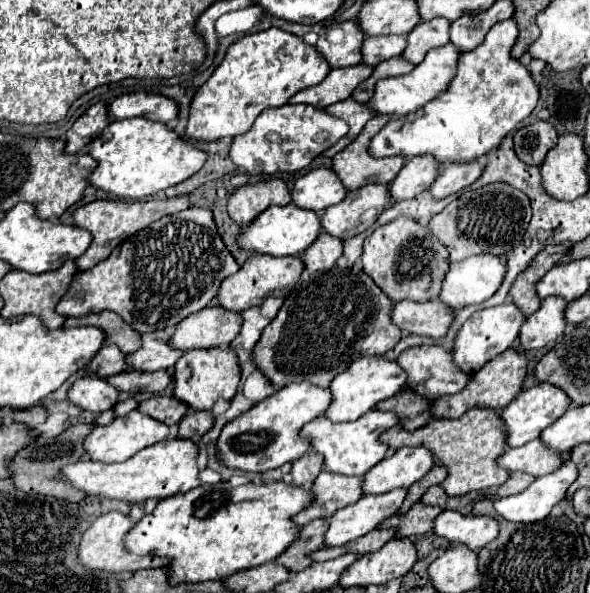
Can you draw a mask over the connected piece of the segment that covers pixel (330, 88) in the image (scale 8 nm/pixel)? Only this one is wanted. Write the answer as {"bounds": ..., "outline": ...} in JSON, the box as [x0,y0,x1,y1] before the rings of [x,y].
{"bounds":[290,64,372,106],"outline":[[[366,64],[332,70],[320,84],[306,88],[290,98],[290,104],[310,104],[310,106],[330,106],[340,100],[350,98],[352,90],[372,74],[372,68]]]}

